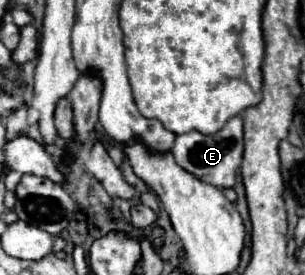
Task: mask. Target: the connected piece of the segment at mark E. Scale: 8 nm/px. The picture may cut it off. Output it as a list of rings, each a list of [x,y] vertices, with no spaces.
[[[241,117],[229,119],[225,127],[215,135],[203,135],[199,131],[189,131],[179,135],[173,145],[173,157],[179,167],[195,175],[199,181],[209,183],[217,189],[233,187],[243,159],[243,119]]]

